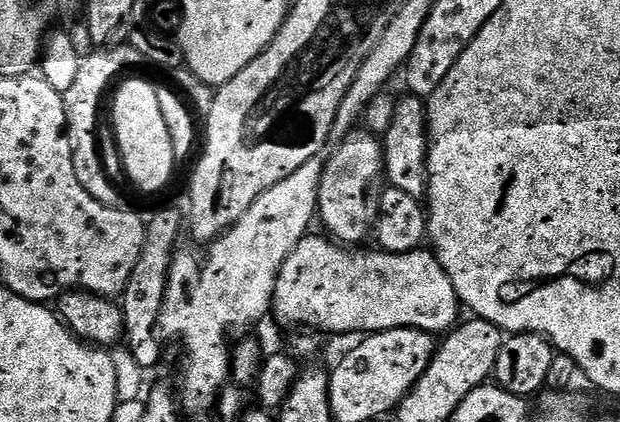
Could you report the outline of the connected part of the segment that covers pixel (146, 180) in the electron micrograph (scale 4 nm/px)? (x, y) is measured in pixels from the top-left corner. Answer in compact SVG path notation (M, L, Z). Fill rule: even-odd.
M127 78L115 87L116 95L115 90L111 95L112 130L116 133L116 146L120 149L120 162L129 180L142 193L156 194L171 180L178 163L174 148L170 145L170 132L162 117L162 107L158 105L156 86L144 78Z

